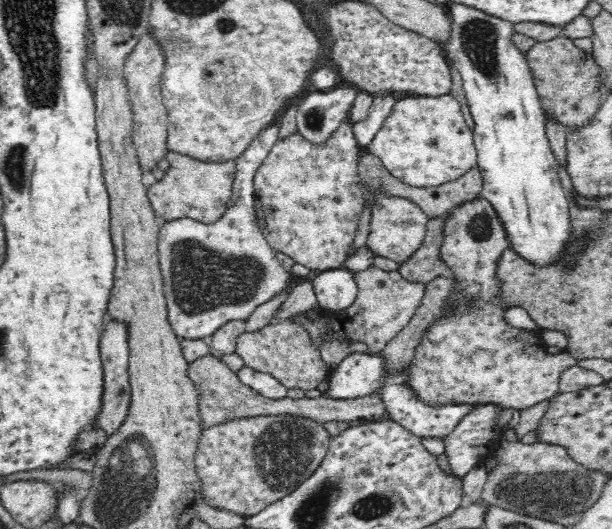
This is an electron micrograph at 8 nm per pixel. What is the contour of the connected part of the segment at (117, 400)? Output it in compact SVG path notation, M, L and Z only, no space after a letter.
M107 320L100 339L100 355L102 358L105 390L103 390L103 408L98 421L93 424L96 430L108 431L109 435L125 421L130 403L130 379L128 375L129 345L126 327L122 323Z

